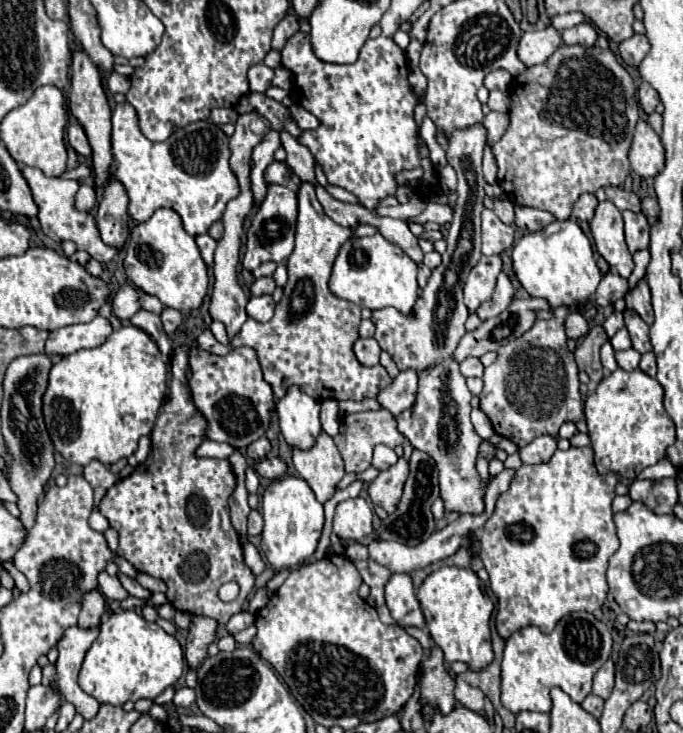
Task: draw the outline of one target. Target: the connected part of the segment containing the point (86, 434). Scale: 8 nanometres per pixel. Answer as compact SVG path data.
M125 325L113 331L111 337L95 349L81 349L73 355L61 357L49 375L49 387L43 397L43 413L47 431L53 439L55 449L71 463L87 465L97 459L103 465L111 465L135 453L137 443L143 435L149 435L155 427L159 407L167 393L167 363L159 353L155 341L143 333L143 329Z

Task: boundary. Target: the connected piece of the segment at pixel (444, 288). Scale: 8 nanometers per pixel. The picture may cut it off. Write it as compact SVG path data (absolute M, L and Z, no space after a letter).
M475 125L469 129L459 129L451 135L449 147L447 147L447 161L449 165L457 171L457 201L453 207L453 221L449 227L447 235L447 251L443 253L443 263L431 271L431 277L421 291L413 313L403 315L397 309L385 307L379 311L373 311L371 321L375 323L375 339L381 345L383 351L391 355L399 371L415 369L419 373L419 389L417 389L417 399L411 409L405 409L395 417L399 433L403 433L415 449L431 455L437 463L439 469L439 487L441 487L441 497L445 503L447 511L459 511L463 513L481 513L483 511L483 489L485 485L481 483L477 469L475 469L475 459L477 459L477 447L481 443L481 437L475 433L469 413L471 413L471 391L465 385L465 377L459 371L459 363L451 361L451 353L455 353L459 339L465 335L465 321L469 317L469 311L463 303L463 281L467 279L471 267L475 267L481 259L481 211L483 211L483 199L485 199L485 179L481 173L481 157L485 149L485 129L483 125Z

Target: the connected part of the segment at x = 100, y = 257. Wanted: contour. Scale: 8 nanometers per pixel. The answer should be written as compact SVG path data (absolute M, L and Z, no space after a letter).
M21 165L21 171L23 171L23 177L27 179L27 183L29 183L31 191L33 191L33 199L35 199L35 203L39 207L37 217L39 217L39 223L41 223L45 235L49 235L53 241L65 241L65 239L73 241L81 251L87 251L99 263L107 263L117 255L113 247L109 247L109 245L105 245L101 241L97 225L95 225L95 219L89 213L75 209L75 193L79 189L77 181L67 181L67 179L59 179L59 177L47 177L39 169L25 167L25 165Z

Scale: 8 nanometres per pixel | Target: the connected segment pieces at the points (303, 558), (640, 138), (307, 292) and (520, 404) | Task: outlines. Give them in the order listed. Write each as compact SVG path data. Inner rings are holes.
M291 475L273 481L265 489L261 515L265 519L265 527L261 533L261 551L265 551L265 559L271 565L273 573L303 567L309 561L309 557L317 551L325 523L323 505L315 499L311 487L303 479Z
M639 119L635 127L633 145L629 149L629 163L639 177L655 177L665 163L665 151L659 135L643 119Z
M301 181L297 189L297 205L299 205L299 215L297 215L297 231L295 231L295 249L287 259L287 273L289 281L283 289L283 299L275 309L275 315L267 323L259 323L255 319L247 319L241 331L231 339L233 347L253 347L259 355L259 363L263 369L265 381L273 387L275 397L283 397L289 385L299 385L309 397L317 401L325 399L365 399L365 397L377 397L377 393L391 383L391 377L381 365L375 367L363 367L357 363L353 355L353 343L359 339L359 323L361 323L361 309L345 299L337 299L329 287L329 275L333 261L341 249L341 245L351 237L349 227L335 225L325 213L323 207L319 205L319 199L315 197L315 185L309 181Z
M559 307L555 309L553 319L549 321L535 321L535 325L521 335L515 341L509 341L503 345L503 349L497 351L497 361L489 367L485 367L483 373L483 391L479 393L479 399L483 399L483 413L491 419L493 429L497 435L511 439L517 447L525 447L539 435L553 435L557 437L557 431L561 423L565 421L577 421L583 417L583 397L579 393L579 377L577 377L577 365L573 355L567 349L567 337L563 319L567 313L575 311L573 307Z

